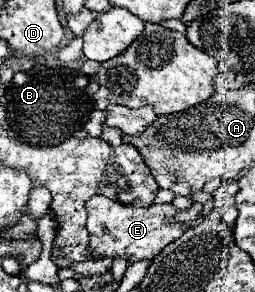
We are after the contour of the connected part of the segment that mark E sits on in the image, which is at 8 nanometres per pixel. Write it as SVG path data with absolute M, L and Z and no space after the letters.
M94 196L86 202L88 210L88 232L90 232L90 252L94 256L108 256L118 258L126 256L130 262L142 260L142 258L154 258L158 256L166 244L180 238L186 232L186 226L182 222L168 222L170 216L174 216L178 210L174 210L172 204L152 204L148 208L128 206L114 200L108 200L106 196Z

